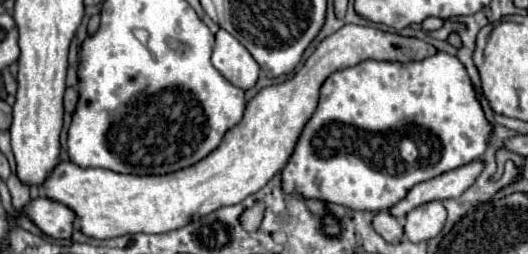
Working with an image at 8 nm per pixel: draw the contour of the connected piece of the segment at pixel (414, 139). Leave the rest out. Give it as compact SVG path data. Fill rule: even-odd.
M439 52L437 56L429 56L421 62L413 62L413 64L397 64L397 62L377 62L377 60L365 60L357 66L345 68L345 70L337 70L333 72L325 84L321 86L321 100L319 106L315 110L315 114L311 116L311 120L307 122L305 130L301 132L301 138L295 146L293 156L289 158L287 166L281 170L283 174L283 184L285 184L285 192L295 192L301 196L309 196L309 198L321 198L325 202L333 202L333 204L341 204L353 210L389 210L393 204L397 204L399 200L403 200L409 192L409 188L413 188L419 182L431 180L443 172L449 172L457 166L469 164L477 158L481 158L481 154L487 148L487 138L491 134L491 124L487 122L481 104L475 98L471 80L467 76L465 66L451 54Z

